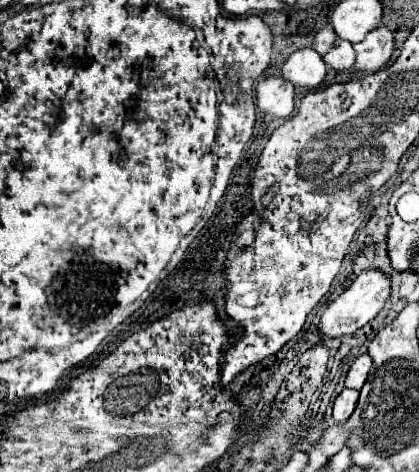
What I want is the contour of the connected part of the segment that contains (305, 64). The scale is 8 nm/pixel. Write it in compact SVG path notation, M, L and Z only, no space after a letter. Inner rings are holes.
M304 48L304 50L294 52L286 60L282 68L282 76L290 80L294 86L316 88L326 76L326 64L316 50Z

